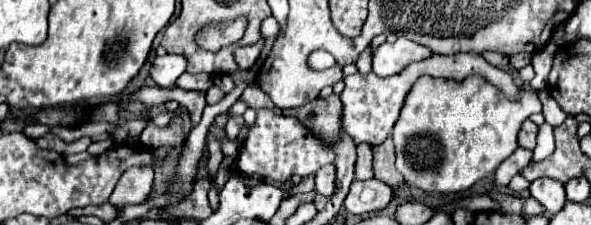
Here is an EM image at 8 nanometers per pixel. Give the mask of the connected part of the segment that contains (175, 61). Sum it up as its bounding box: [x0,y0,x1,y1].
[148,55,186,87]

